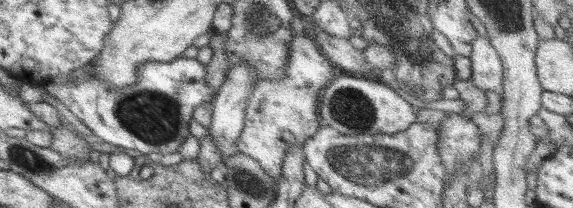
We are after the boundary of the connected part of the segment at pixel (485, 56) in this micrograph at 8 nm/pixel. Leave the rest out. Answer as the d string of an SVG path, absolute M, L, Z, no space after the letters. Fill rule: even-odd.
M477 36L472 40L469 81L473 87L482 92L498 92L502 82L502 68L495 49L486 38Z

